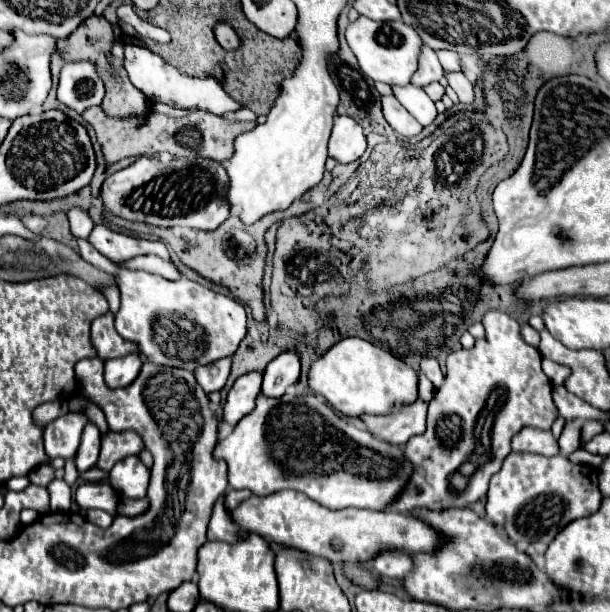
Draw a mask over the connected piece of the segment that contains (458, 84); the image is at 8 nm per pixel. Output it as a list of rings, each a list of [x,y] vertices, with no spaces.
[[[446,72],[444,76],[448,78],[448,84],[450,84],[450,86],[454,88],[454,92],[458,94],[460,102],[464,102],[464,104],[470,104],[470,102],[472,102],[472,98],[474,98],[470,80],[468,80],[464,74],[460,74],[460,72]]]

